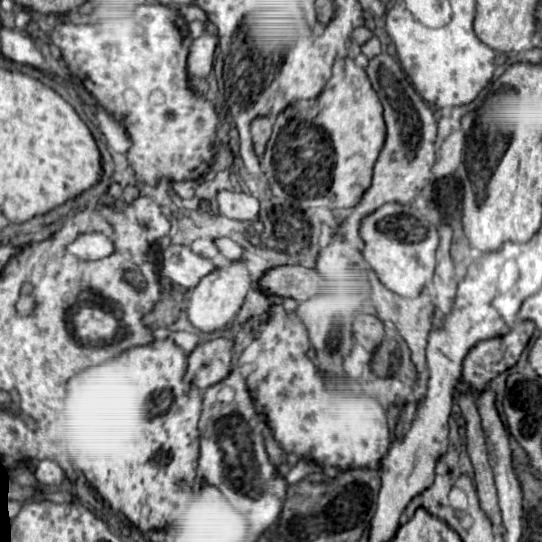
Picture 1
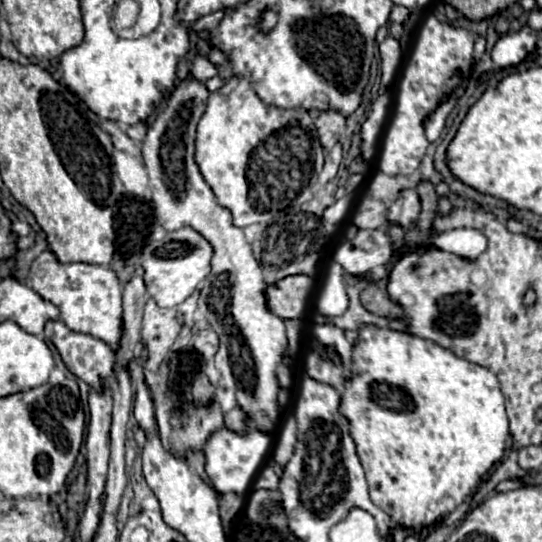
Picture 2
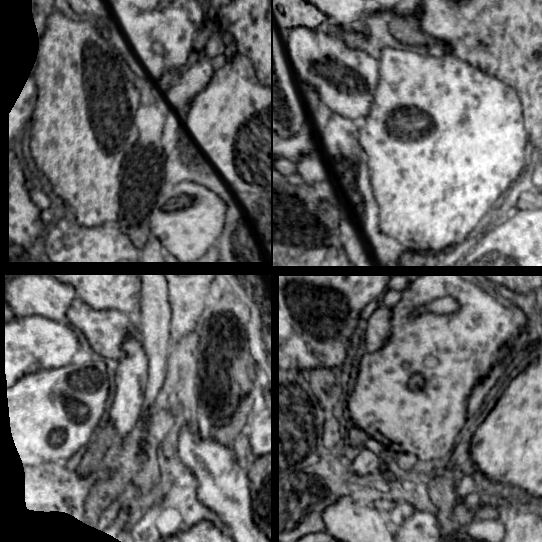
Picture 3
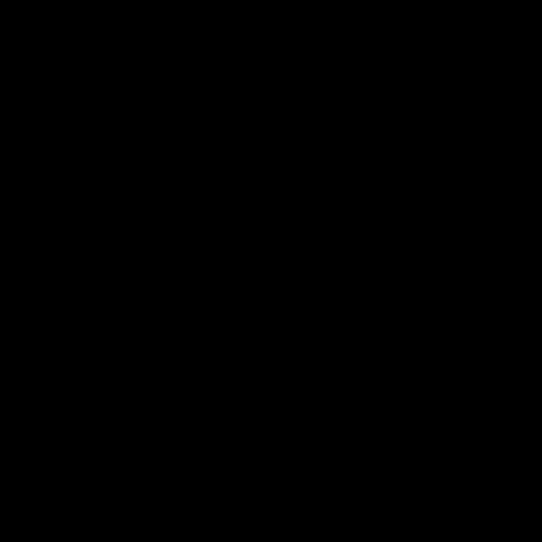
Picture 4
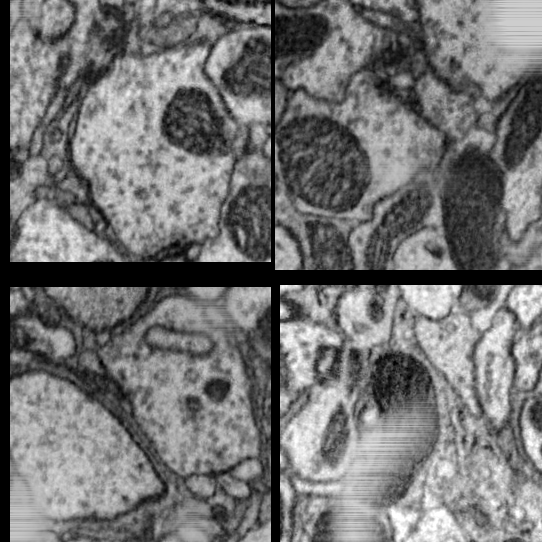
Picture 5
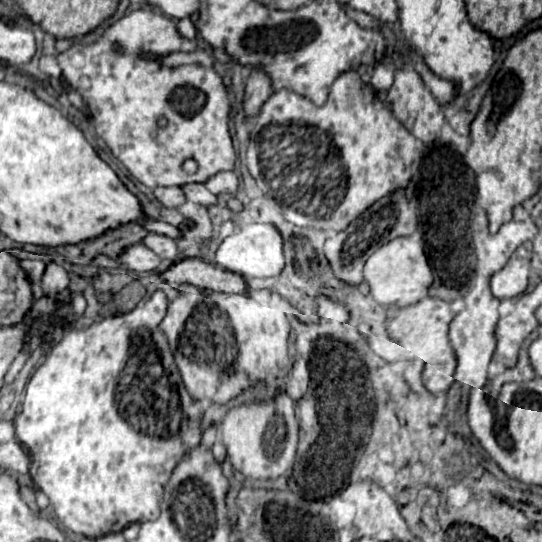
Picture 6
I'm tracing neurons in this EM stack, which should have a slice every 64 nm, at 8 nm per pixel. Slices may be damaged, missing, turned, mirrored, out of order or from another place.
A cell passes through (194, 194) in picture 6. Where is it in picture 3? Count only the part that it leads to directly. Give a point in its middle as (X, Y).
(368, 462)

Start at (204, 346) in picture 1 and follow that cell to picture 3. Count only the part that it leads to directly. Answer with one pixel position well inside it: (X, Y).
(342, 77)

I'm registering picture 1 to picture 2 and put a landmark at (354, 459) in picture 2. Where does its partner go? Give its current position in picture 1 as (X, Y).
(206, 457)

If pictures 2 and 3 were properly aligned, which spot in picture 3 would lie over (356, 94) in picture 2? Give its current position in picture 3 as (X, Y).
(344, 364)

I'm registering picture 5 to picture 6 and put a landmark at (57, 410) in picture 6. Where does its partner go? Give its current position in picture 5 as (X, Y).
(111, 134)

